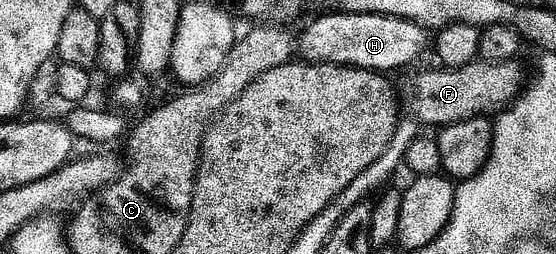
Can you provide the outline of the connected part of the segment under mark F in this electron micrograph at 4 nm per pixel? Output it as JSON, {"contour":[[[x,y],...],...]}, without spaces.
{"contour":[[[477,60],[457,70],[445,70],[443,68],[428,70],[425,74],[418,75],[416,83],[412,86],[411,117],[415,118],[421,127],[436,126],[435,128],[443,128],[445,126],[453,126],[459,122],[465,122],[471,118],[499,115],[513,105],[525,89],[524,70],[520,65],[519,61],[515,61],[491,66]]]}

